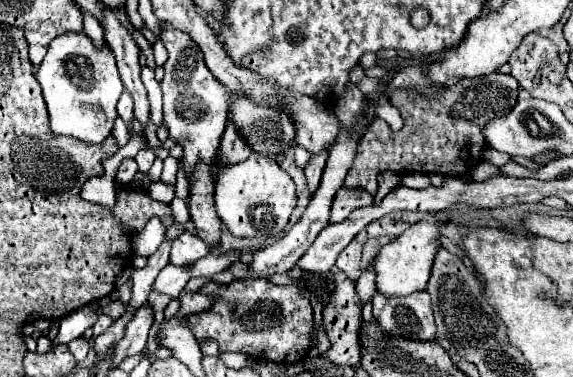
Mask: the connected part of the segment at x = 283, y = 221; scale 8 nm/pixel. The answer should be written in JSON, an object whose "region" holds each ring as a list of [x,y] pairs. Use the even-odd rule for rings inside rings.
{"region":[[[251,155],[243,163],[225,167],[215,187],[217,215],[233,237],[255,237],[265,243],[275,243],[283,235],[295,203],[295,183],[277,161],[263,155]]]}

